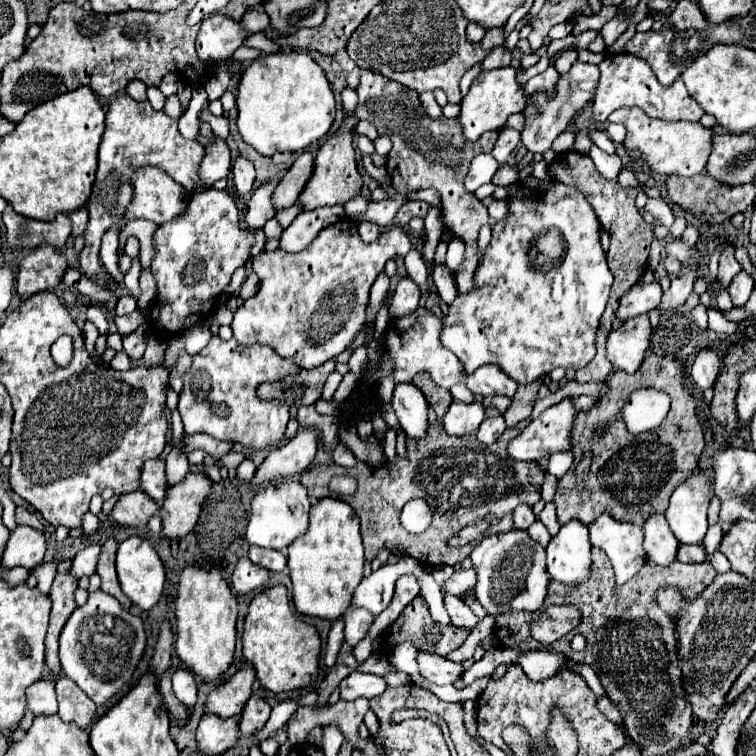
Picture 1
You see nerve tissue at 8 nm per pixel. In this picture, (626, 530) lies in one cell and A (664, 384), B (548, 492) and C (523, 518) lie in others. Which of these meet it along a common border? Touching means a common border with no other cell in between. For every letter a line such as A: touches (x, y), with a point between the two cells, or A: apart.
A: touches (615, 519)
B: apart
C: apart

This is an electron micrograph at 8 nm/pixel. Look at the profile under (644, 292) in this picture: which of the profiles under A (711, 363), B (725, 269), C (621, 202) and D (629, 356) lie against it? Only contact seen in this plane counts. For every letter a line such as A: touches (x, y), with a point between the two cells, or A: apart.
A: apart
B: apart
C: touches (620, 299)
D: touches (632, 317)

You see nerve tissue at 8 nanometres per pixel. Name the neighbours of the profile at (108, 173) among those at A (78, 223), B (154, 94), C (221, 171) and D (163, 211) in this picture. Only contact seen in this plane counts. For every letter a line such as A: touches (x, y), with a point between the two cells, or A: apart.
A: touches (87, 219)
B: touches (152, 107)
C: touches (199, 168)
D: touches (151, 167)

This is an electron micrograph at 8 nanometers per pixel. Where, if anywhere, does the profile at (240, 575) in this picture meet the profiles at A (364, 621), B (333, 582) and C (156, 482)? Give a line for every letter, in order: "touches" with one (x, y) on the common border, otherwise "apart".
A: apart
B: apart
C: apart

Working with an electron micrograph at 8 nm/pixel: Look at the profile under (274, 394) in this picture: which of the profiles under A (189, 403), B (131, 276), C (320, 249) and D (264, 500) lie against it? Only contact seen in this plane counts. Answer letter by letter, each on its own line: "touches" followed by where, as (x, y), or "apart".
A: touches (272, 381)
B: apart
C: touches (316, 365)
D: apart

